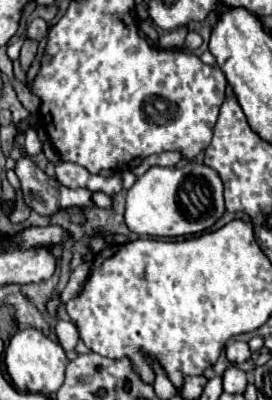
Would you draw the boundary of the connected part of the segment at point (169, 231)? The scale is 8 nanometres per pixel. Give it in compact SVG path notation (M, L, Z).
M194 159L182 161L182 165L176 167L150 167L142 177L136 179L136 183L126 193L126 225L130 231L138 235L150 235L150 237L186 237L204 233L210 229L226 211L224 207L224 185L222 179L216 175L216 171L204 163L196 163Z

